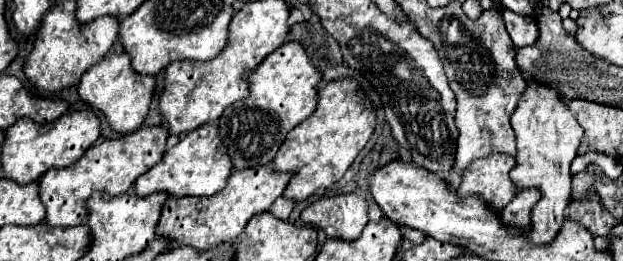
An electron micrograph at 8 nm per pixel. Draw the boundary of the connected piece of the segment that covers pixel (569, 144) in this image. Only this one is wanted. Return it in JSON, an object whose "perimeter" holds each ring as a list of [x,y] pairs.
{"perimeter":[[[527,81],[523,97],[511,117],[511,125],[517,133],[517,167],[511,171],[511,179],[519,189],[537,187],[541,191],[541,201],[531,213],[529,241],[535,245],[549,243],[561,229],[565,221],[565,207],[571,201],[569,167],[577,155],[583,129],[559,93],[555,93],[555,89],[547,89],[547,85],[539,85],[537,81]]]}

